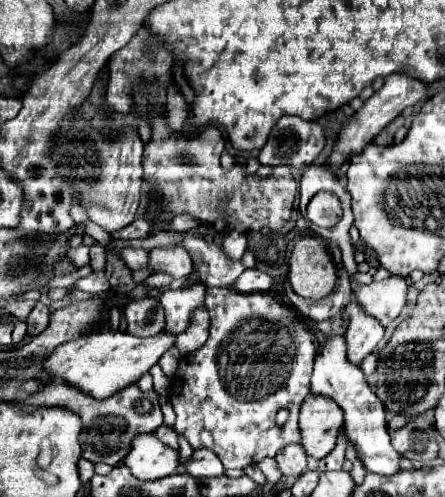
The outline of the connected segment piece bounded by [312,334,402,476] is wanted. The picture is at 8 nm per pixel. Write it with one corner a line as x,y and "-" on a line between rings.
330,334
326,342
320,346
314,358
314,372
312,372
312,394
324,394
332,398
344,410
344,428
350,442
358,448
360,460
364,462
366,470
382,474
382,476
396,476
400,472
402,456
390,444
388,424
386,424
386,408
368,386
364,372
358,364
352,364
346,356
346,338
338,334

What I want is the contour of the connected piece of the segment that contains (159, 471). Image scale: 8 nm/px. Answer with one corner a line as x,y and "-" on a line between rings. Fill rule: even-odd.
156,434
138,436
124,464
138,480
160,480
180,470
180,454
162,444

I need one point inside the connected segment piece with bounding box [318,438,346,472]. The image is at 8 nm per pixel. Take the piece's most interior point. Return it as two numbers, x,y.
333,462

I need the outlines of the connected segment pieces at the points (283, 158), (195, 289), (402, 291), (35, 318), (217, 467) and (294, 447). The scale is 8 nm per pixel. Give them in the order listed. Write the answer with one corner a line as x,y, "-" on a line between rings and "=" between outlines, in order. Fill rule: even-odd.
282,116
260,150
258,160
268,166
290,164
304,170
316,160
324,144
324,128
318,122
300,116
=
196,282
190,284
188,288
178,288
178,290
166,290
160,296
160,304
164,306
166,312
166,330
180,334
190,326
190,316
194,310
204,306
206,298
206,286
=
390,276
386,280
354,288
358,304
370,316
378,318
384,326
388,326
404,308
406,294
408,294
408,282
402,276
=
38,300
36,306
32,308
30,316
28,316
28,334
30,336
36,336
38,332
42,332
46,328
46,324
49,323
50,311
49,309
=
204,448
194,450
190,462
184,464
182,470
196,476
196,478
220,478
220,476
224,476
224,466
218,460
218,456
214,456
214,452
204,450
=
288,444
284,446
278,456
276,462
280,466
280,472
284,476
300,476
306,472
306,462
308,462
308,454
304,450
302,444

